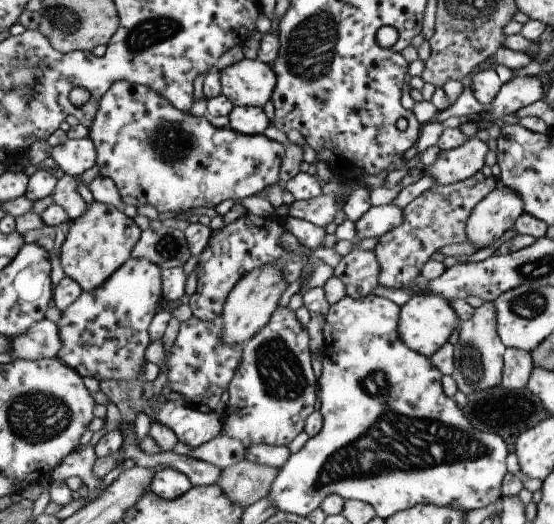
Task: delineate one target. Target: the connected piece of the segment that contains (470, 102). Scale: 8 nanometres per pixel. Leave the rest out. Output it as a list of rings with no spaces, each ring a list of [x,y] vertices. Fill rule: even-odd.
[[[487,61],[479,64],[475,69],[473,69],[471,74],[467,74],[463,79],[461,79],[462,91],[459,97],[455,99],[455,103],[449,105],[446,109],[438,111],[434,117],[435,122],[441,124],[445,119],[450,116],[465,116],[468,114],[482,114],[489,111],[491,108],[490,103],[483,105],[475,99],[472,91],[470,89],[470,77],[477,71],[483,68],[493,69]]]

